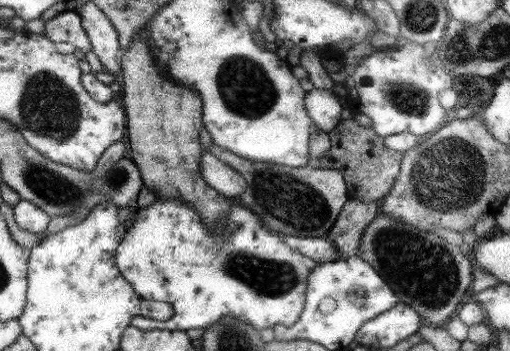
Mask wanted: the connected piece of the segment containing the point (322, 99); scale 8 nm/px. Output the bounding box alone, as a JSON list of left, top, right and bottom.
[305,88,344,133]

